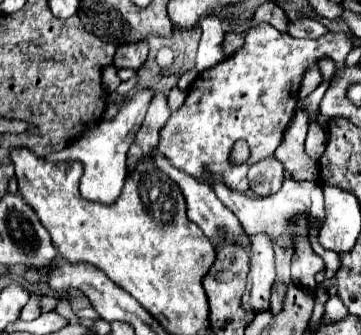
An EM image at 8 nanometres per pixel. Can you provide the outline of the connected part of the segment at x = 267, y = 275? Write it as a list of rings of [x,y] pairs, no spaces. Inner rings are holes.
[[[264,233],[250,237],[250,247],[252,255],[250,255],[250,273],[248,273],[244,305],[254,307],[254,311],[260,313],[262,309],[270,307],[270,289],[276,277],[274,251],[272,251],[272,241]]]

